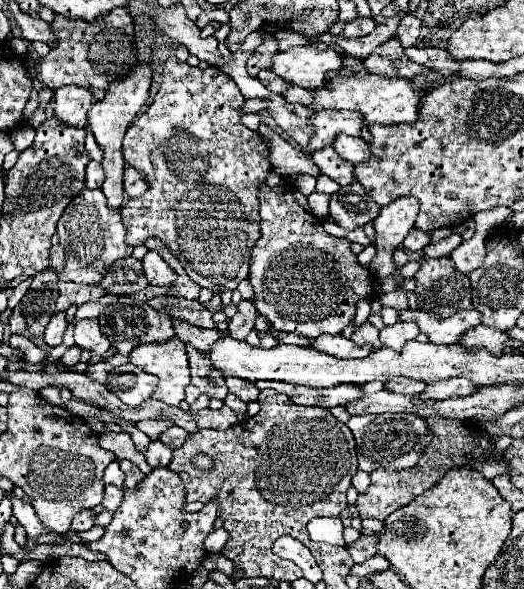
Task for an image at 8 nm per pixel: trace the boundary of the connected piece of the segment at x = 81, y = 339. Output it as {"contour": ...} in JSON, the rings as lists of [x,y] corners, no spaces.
{"contour":[[[81,320],[75,326],[75,344],[97,354],[97,356],[105,356],[107,350],[111,348],[109,340],[101,334],[99,330],[99,322],[97,320]]]}

